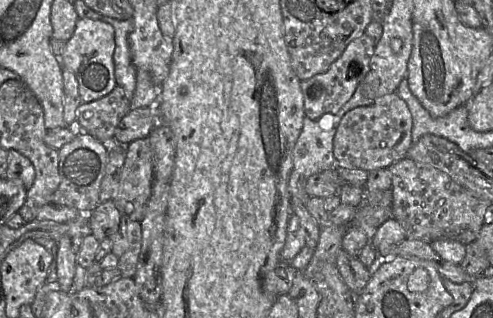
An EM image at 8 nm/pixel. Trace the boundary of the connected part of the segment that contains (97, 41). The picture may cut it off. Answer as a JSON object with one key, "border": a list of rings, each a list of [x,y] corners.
{"border":[[[79,18],[72,37],[59,58],[63,68],[76,76],[81,101],[89,103],[108,95],[117,85],[114,73],[114,28],[101,19]]]}

